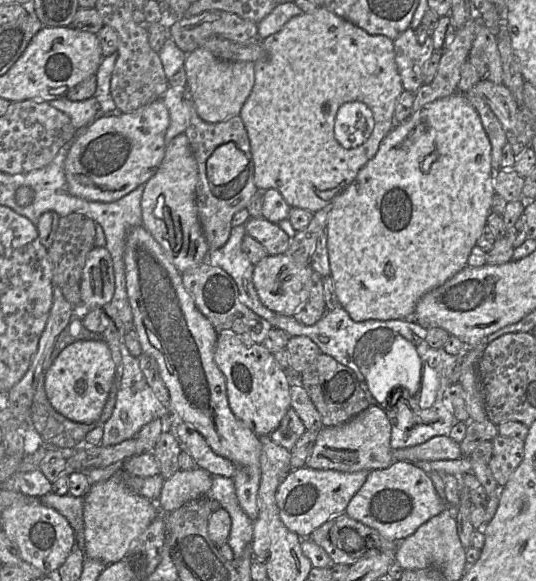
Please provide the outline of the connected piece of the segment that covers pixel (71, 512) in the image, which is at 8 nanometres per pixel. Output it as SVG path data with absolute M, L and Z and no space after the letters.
M49 492L40 497L41 503L58 511L64 516L75 534L75 543L84 552L84 519L83 519L83 497L72 495L57 495Z

